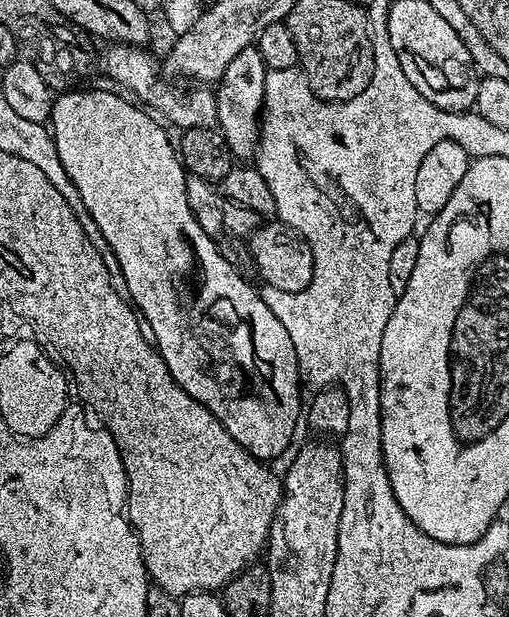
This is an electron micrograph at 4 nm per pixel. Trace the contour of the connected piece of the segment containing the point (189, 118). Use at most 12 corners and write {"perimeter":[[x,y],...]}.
{"perimeter":[[113,44],[99,66],[138,103],[182,131],[217,126],[208,85],[161,79],[148,49]]}

